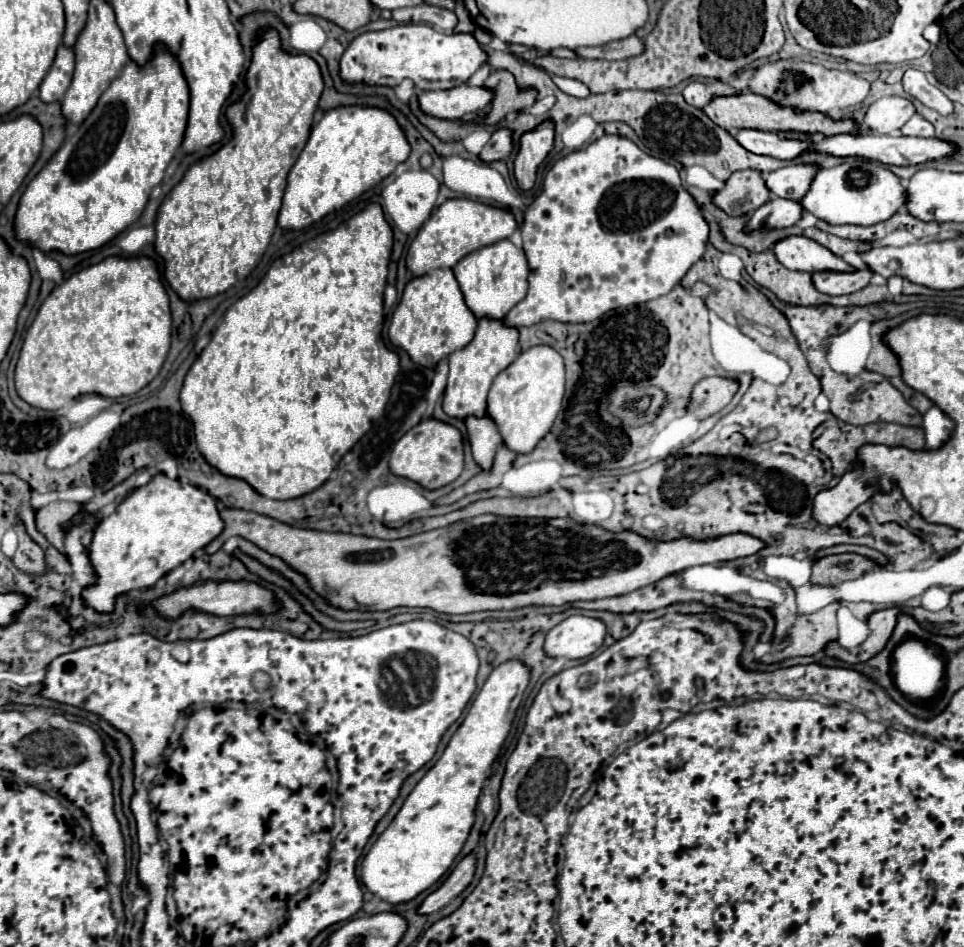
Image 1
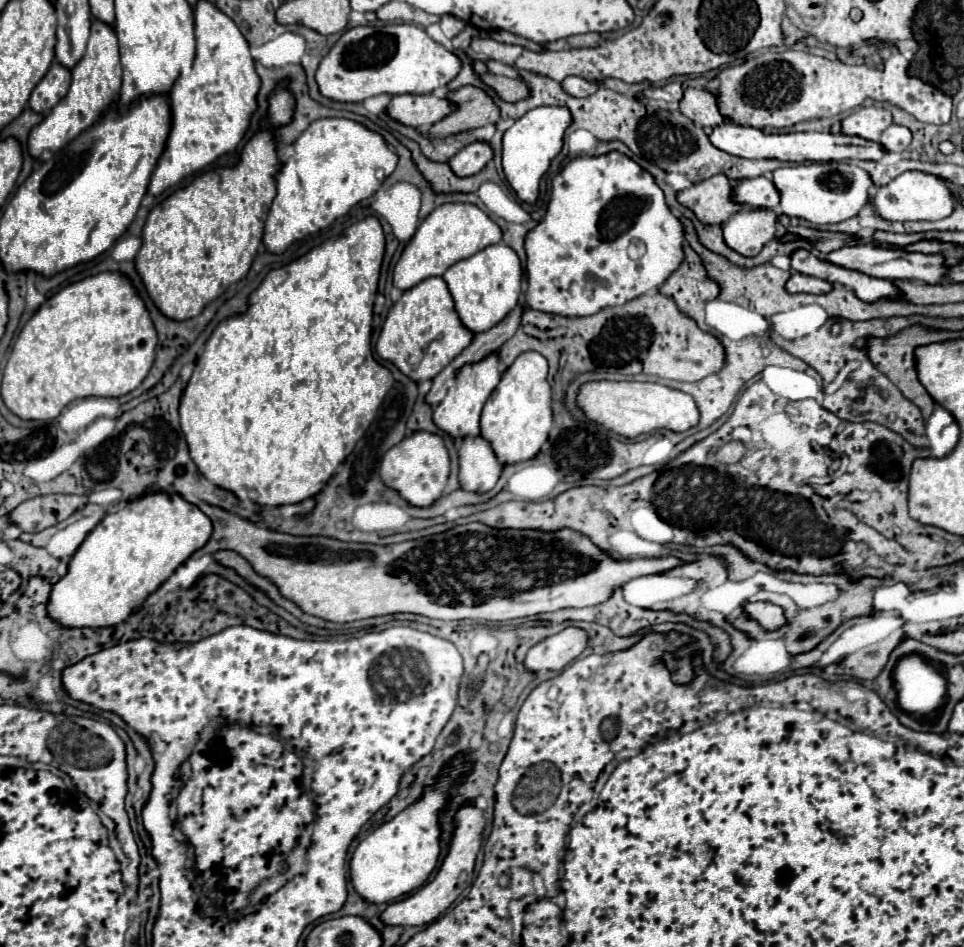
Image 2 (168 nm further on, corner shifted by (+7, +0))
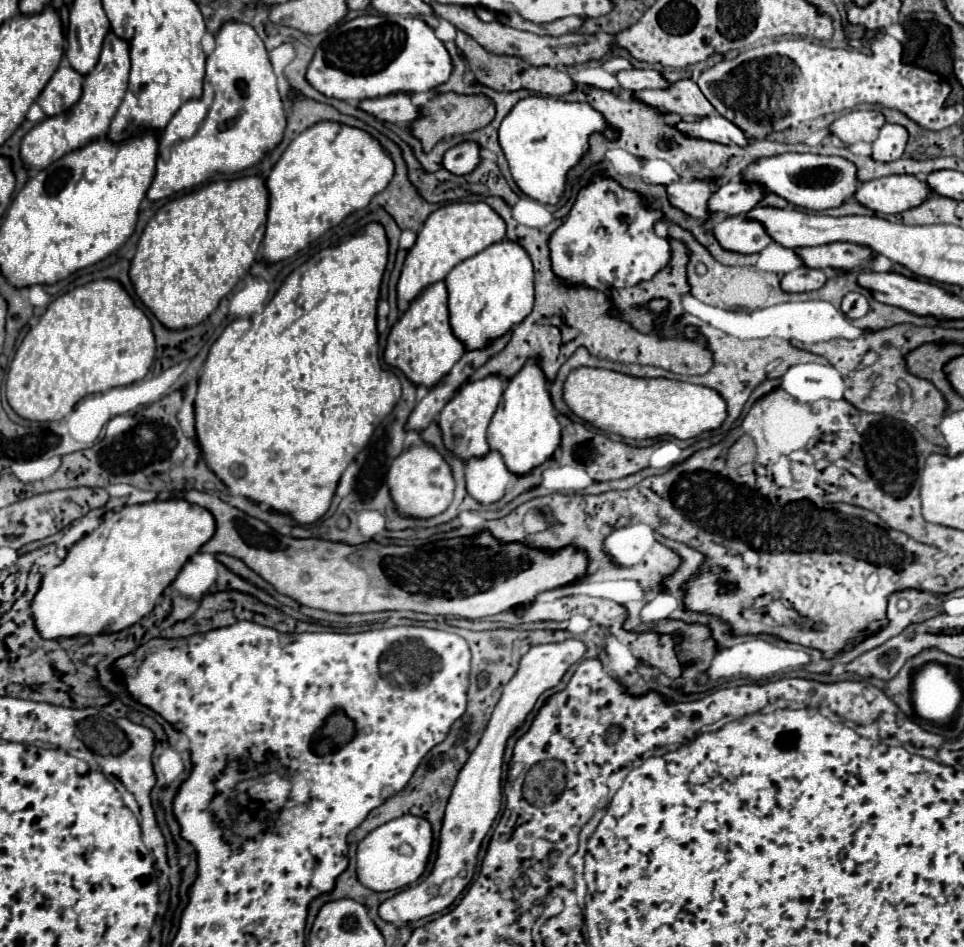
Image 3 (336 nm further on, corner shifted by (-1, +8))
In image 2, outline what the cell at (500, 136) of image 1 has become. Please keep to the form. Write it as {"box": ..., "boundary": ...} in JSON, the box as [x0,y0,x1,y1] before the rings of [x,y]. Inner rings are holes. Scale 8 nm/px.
{"box":[448,142,492,178],"boundary":[[[472,142],[464,146],[458,154],[454,154],[448,164],[452,166],[452,172],[460,178],[478,174],[488,162],[492,160],[492,148],[486,142]]]}

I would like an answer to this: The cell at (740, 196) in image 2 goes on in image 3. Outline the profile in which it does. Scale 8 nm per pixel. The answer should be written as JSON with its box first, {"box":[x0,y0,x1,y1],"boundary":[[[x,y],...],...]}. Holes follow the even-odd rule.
{"box":[710,182,766,216],"boundary":[[[728,182],[710,198],[710,210],[712,214],[726,212],[730,216],[748,214],[766,194],[766,188],[756,182]]]}

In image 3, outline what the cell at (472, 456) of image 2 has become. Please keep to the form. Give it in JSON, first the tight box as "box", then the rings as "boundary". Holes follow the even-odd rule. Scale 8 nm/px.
{"box":[466,450,512,504],"boundary":[[[490,450],[484,456],[474,456],[466,462],[468,494],[480,504],[492,504],[500,500],[510,478],[512,472],[506,468],[502,456],[496,450]]]}

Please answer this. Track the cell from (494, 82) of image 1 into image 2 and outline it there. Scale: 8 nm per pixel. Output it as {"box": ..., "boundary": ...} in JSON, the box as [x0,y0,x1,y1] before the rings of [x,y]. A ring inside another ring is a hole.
{"box":[426,86,500,140],"boundary":[[[464,86],[456,92],[448,94],[448,100],[456,106],[444,120],[436,122],[426,136],[430,140],[452,136],[470,128],[480,128],[486,124],[496,124],[500,120],[500,110],[492,102],[492,98],[474,86]]]}

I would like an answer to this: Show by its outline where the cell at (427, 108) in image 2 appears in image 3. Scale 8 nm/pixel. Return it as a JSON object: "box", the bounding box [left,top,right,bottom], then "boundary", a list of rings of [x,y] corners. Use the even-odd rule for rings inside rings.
{"box":[360,92,420,126],"boundary":[[[396,92],[390,96],[382,98],[372,98],[372,100],[362,100],[360,108],[376,116],[378,120],[394,122],[394,124],[404,124],[412,126],[416,118],[420,118],[420,106],[412,104],[412,94],[406,92]]]}

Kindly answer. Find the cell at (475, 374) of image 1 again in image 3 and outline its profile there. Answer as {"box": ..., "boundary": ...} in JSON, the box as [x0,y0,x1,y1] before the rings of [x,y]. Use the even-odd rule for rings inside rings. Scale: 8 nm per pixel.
{"box":[438,374,504,460],"boundary":[[[490,374],[482,380],[466,382],[456,392],[456,396],[444,406],[444,410],[438,416],[438,424],[440,424],[444,444],[448,450],[452,450],[462,460],[468,460],[472,456],[484,456],[490,450],[488,438],[486,438],[486,428],[500,402],[502,392],[504,392],[504,378],[500,378],[496,374]]]}

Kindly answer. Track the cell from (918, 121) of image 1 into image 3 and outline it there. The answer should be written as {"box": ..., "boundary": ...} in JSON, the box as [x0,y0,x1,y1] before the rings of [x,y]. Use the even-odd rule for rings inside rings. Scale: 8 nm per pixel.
{"box":[872,124,908,162],"boundary":[[[884,124],[880,136],[872,144],[872,158],[878,162],[892,162],[904,154],[908,144],[908,130],[900,124]]]}

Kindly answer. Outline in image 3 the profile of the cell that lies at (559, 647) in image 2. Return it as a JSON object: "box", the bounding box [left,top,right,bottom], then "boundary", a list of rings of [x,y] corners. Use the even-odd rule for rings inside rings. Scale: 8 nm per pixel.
{"box":[380,638,586,924],"boundary":[[[566,638],[564,642],[552,642],[552,644],[538,644],[528,650],[528,654],[520,660],[520,668],[516,676],[504,686],[502,698],[494,708],[494,714],[484,730],[484,736],[476,750],[470,754],[468,762],[458,774],[456,786],[452,790],[452,796],[446,806],[444,824],[440,832],[440,846],[438,846],[438,858],[434,862],[434,870],[428,878],[424,878],[422,884],[414,884],[406,890],[400,890],[392,898],[388,898],[380,906],[380,918],[392,924],[406,924],[412,920],[426,918],[430,914],[442,912],[448,908],[458,894],[470,884],[472,870],[476,866],[478,850],[492,828],[502,802],[500,782],[502,782],[502,756],[506,740],[514,734],[514,730],[524,722],[526,714],[534,708],[536,698],[546,690],[560,682],[564,672],[578,662],[586,652],[586,646],[582,640]],[[466,870],[468,876],[460,876],[460,872]]]}

